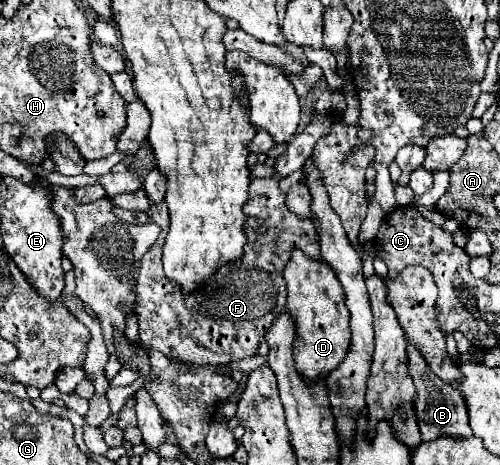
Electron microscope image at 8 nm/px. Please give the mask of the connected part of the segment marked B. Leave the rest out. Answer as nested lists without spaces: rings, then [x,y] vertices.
[[[408,344],[408,370],[412,372],[418,396],[416,396],[416,416],[420,424],[420,432],[424,440],[436,440],[440,436],[450,436],[450,438],[470,438],[472,430],[468,428],[468,412],[464,412],[464,400],[460,400],[460,392],[456,388],[444,384],[436,374],[430,372],[428,364],[424,364],[424,358],[420,352],[414,352],[412,344]]]

